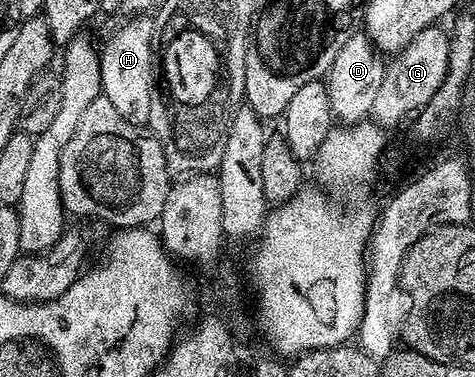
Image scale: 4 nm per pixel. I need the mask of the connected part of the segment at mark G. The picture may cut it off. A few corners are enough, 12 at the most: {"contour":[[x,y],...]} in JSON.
{"contour":[[417,32],[386,63],[370,117],[399,122],[437,92],[450,33]]}

